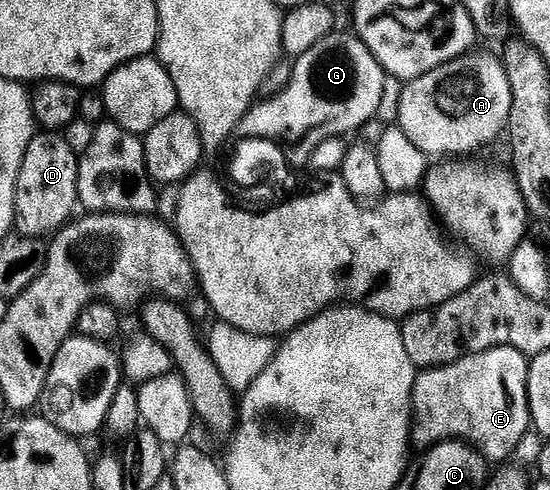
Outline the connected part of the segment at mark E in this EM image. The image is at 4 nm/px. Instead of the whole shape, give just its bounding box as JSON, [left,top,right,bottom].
[411,347,533,462]

